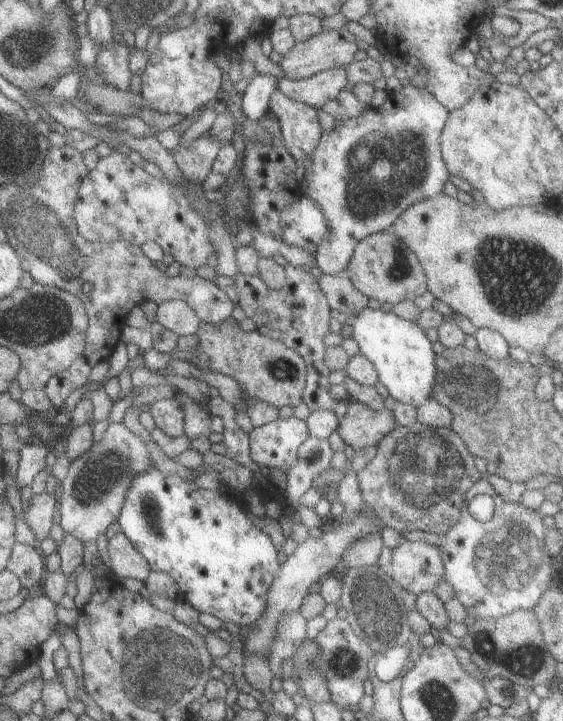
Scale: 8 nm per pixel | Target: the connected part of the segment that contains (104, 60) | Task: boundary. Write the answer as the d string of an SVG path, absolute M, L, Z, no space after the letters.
M113 43L109 47L99 49L94 62L94 68L100 78L107 85L122 91L129 90L129 79L132 76L127 60L129 51L129 47Z

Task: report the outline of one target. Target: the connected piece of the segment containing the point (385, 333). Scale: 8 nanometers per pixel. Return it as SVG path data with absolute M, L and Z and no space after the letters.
M368 306L349 316L347 324L351 326L350 338L358 346L359 354L363 355L378 374L378 381L385 386L388 395L396 402L417 408L430 398L432 386L435 380L436 368L434 365L435 355L431 349L432 342L413 321L406 321L395 316L391 311L382 312L380 309L373 310Z

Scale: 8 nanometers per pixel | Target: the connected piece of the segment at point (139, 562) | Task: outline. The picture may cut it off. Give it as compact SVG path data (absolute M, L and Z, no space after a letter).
M121 531L107 541L107 556L109 567L104 572L109 575L143 581L150 571L145 559Z

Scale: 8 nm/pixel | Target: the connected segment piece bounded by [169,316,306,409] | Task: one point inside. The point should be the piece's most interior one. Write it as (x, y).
(262, 369)

